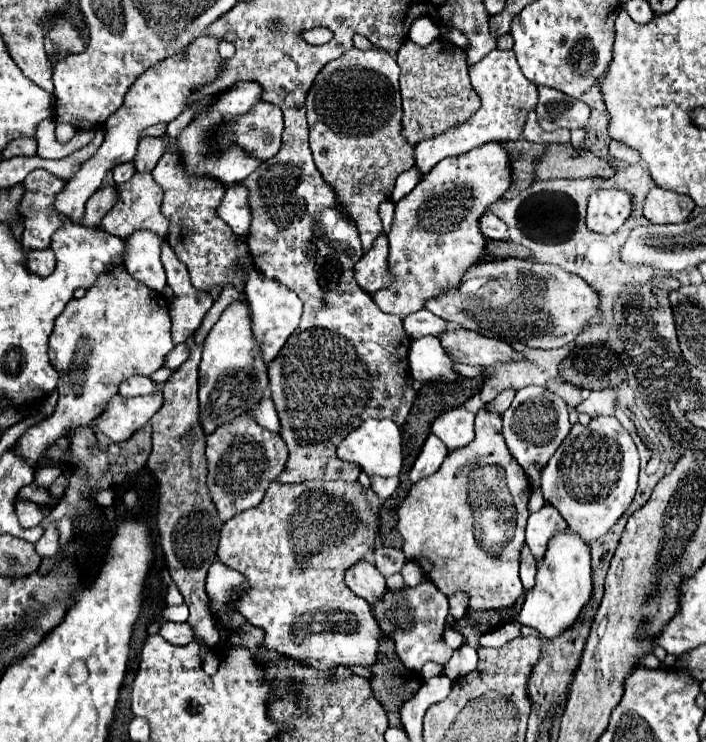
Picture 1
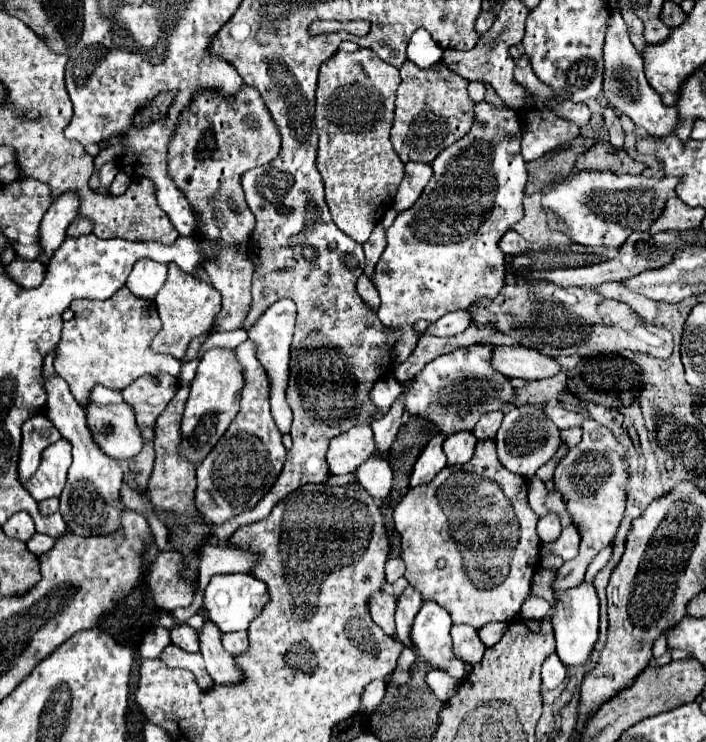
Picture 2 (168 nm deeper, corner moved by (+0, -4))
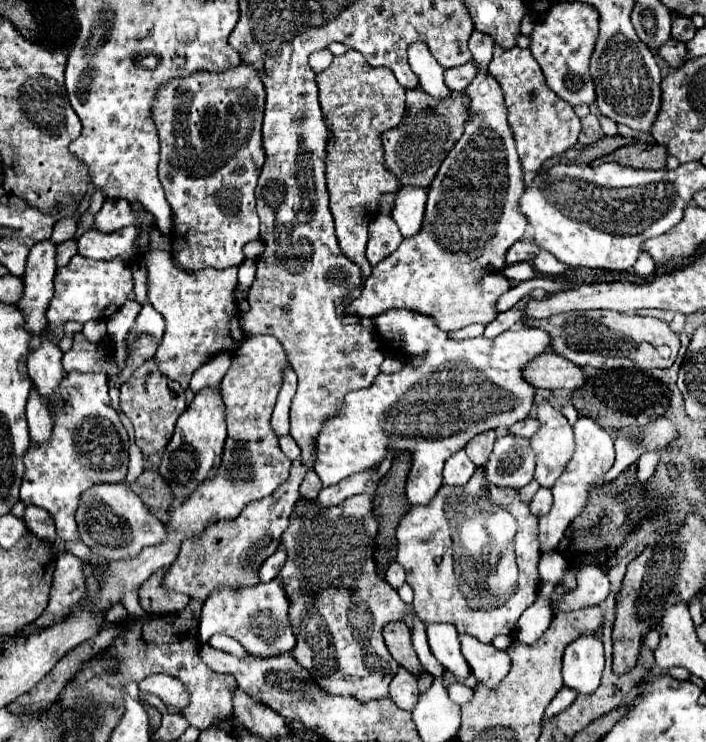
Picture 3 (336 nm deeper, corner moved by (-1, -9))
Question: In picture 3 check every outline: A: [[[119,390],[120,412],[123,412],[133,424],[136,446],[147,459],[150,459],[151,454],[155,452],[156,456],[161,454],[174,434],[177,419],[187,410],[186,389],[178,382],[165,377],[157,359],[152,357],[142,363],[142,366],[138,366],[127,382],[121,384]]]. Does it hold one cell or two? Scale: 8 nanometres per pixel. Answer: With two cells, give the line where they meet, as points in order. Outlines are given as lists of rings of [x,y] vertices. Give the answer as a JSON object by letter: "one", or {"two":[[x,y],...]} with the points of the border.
{"A":"one"}

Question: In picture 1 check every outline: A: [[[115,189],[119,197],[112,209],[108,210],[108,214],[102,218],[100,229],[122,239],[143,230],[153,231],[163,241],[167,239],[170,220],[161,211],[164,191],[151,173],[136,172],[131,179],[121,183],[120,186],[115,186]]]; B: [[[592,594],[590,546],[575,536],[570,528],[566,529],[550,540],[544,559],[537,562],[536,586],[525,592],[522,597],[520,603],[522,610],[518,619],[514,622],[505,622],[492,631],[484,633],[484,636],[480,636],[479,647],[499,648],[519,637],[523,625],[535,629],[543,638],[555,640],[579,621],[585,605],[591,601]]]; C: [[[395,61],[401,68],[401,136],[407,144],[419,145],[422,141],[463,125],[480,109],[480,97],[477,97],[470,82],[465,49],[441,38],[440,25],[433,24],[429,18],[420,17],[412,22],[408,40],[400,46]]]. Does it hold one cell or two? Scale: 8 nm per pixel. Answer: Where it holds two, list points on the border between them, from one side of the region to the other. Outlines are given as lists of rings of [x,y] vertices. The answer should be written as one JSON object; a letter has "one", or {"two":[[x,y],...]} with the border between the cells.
{"A":"one","B":"one","C":{"two":[[440,38],[433,40],[425,47],[420,47],[408,40]]}}

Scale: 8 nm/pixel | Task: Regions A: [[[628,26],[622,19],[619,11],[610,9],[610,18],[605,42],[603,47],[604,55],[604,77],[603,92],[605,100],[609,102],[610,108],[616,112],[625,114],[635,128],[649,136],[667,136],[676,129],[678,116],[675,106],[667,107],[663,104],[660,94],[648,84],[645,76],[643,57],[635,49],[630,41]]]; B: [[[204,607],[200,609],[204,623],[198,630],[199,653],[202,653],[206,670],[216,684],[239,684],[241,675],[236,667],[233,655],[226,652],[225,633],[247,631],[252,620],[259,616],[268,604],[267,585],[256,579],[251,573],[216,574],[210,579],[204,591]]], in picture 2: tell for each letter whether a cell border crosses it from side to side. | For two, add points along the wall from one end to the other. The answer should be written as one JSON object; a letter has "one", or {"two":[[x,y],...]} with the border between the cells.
{"A":"one","B":{"two":[[203,608],[207,616],[223,635]]}}

